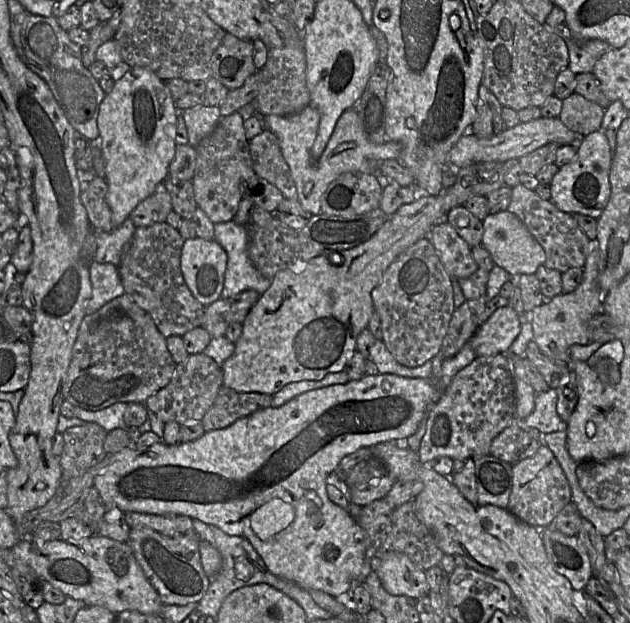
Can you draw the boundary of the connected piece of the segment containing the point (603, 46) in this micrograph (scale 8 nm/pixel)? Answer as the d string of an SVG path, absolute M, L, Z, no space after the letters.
M570 38L566 43L569 52L568 68L575 74L592 72L596 62L613 49L607 42L600 39L576 42Z

